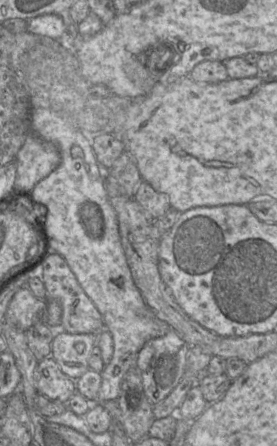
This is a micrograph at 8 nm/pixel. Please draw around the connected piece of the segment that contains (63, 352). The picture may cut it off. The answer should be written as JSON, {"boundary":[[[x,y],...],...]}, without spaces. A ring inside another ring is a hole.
{"boundary":[[[58,329],[51,343],[51,357],[59,365],[61,371],[70,378],[80,378],[89,369],[89,356],[97,344],[97,334],[70,334]],[[83,343],[83,352],[78,353],[75,345]]]}

